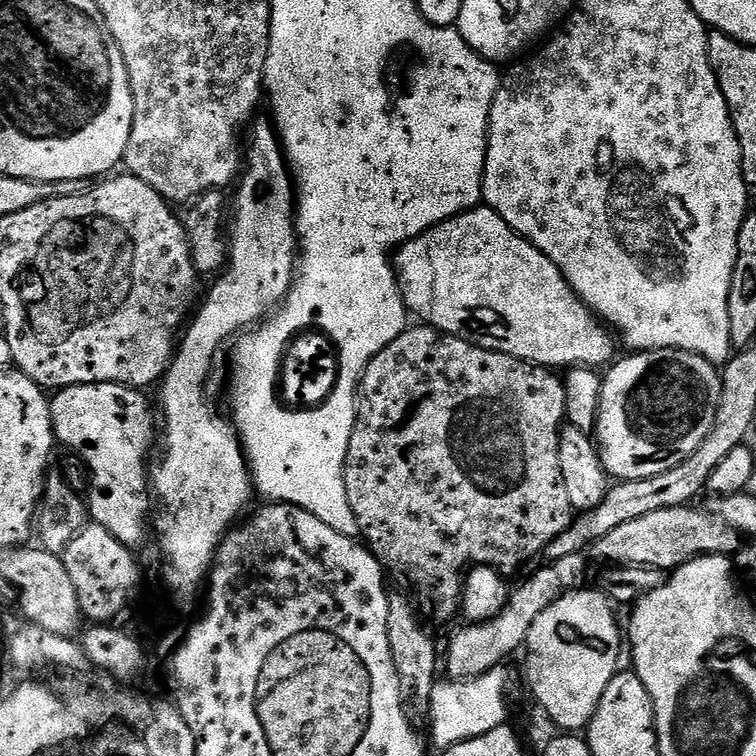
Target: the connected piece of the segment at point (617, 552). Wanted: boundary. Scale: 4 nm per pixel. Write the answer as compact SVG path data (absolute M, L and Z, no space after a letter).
M685 506L654 510L654 514L642 514L642 518L634 518L634 522L625 522L592 545L590 552L600 560L609 560L607 563L612 566L675 570L699 556L731 557L741 547L739 530L726 526L709 511L699 512L696 506Z

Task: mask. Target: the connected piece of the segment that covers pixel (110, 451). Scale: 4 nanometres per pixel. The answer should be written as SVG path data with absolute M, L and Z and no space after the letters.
M75 384L73 388L57 391L51 397L52 428L61 445L73 448L84 459L88 472L92 475L92 485L86 491L86 507L91 523L106 526L118 542L128 548L139 549L148 528L144 525L144 515L148 512L150 500L150 459L148 447L158 440L158 420L152 417L154 404L147 400L143 391L128 388L124 384Z

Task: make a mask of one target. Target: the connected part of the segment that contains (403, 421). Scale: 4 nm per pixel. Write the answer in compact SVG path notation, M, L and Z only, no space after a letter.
M409 326L404 333L386 350L382 350L366 366L360 377L356 421L350 434L350 446L346 450L344 463L344 481L346 498L354 518L358 518L358 530L363 543L376 555L376 561L384 567L385 573L404 584L412 584L416 591L414 604L425 617L432 616L436 624L448 624L457 619L460 610L460 594L464 587L466 570L479 566L499 570L509 574L515 568L539 557L571 526L574 510L566 494L566 485L562 482L562 465L558 463L560 429L566 424L566 390L563 379L551 368L540 368L525 360L514 358L510 354L498 354L494 350L480 348L468 340L457 336L448 336L431 326Z

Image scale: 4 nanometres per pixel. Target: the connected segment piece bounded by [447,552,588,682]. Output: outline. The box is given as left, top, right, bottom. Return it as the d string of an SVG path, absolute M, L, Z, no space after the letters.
M575 552L574 554L566 554L566 558L558 558L557 560L545 563L545 568L540 568L525 584L520 584L517 588L511 589L506 606L492 620L487 620L481 624L468 624L460 628L452 636L452 641L448 644L448 672L447 675L453 681L473 680L482 674L486 674L490 670L501 667L511 652L516 652L525 647L528 643L528 631L534 622L534 618L538 618L538 614L542 614L542 610L546 610L546 606L550 606L554 602L558 602L558 598L562 598L565 593L574 592L585 587L584 579L588 576L588 560L584 552Z

